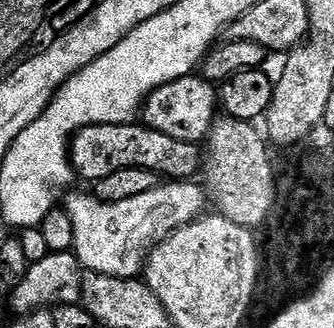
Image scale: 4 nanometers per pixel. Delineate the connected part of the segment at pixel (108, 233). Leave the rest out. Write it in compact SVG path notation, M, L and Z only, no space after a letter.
M165 182L147 190L147 194L127 198L127 202L103 202L88 191L72 192L68 193L70 196L63 203L63 209L70 216L71 225L74 226L72 251L82 269L128 280L140 277L145 271L145 262L154 248L162 244L171 233L198 219L206 211L205 200L207 204L206 189L197 182Z

